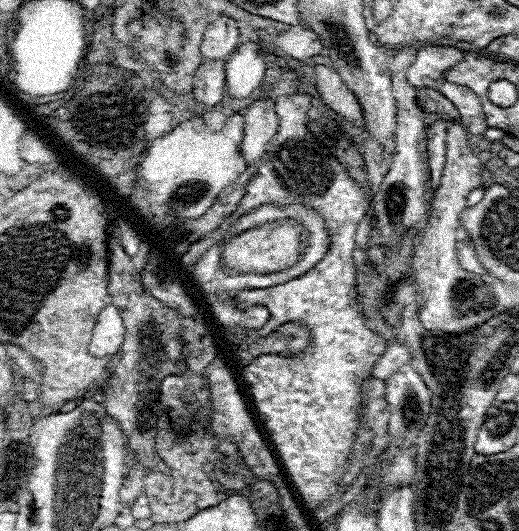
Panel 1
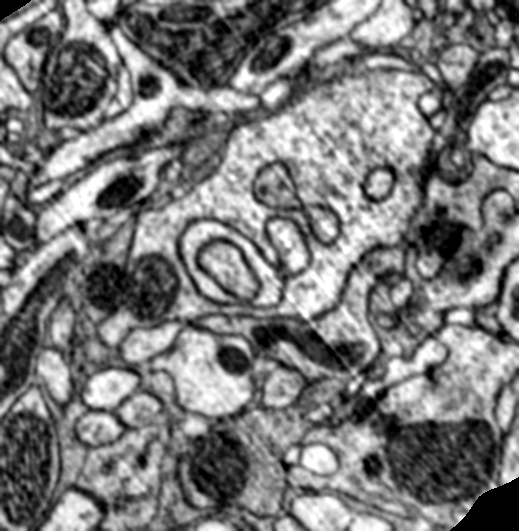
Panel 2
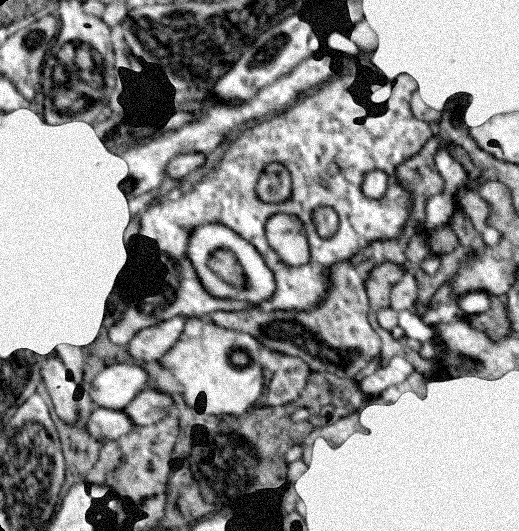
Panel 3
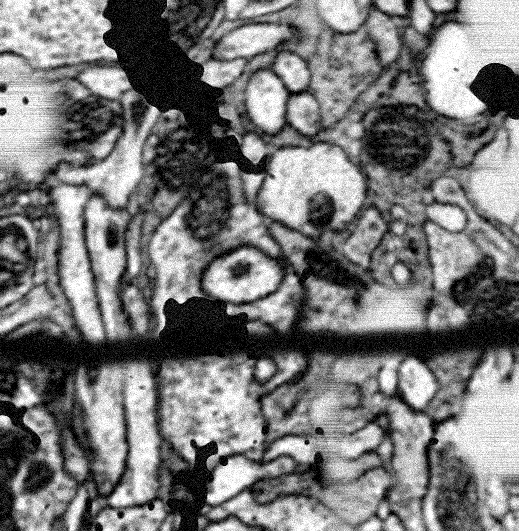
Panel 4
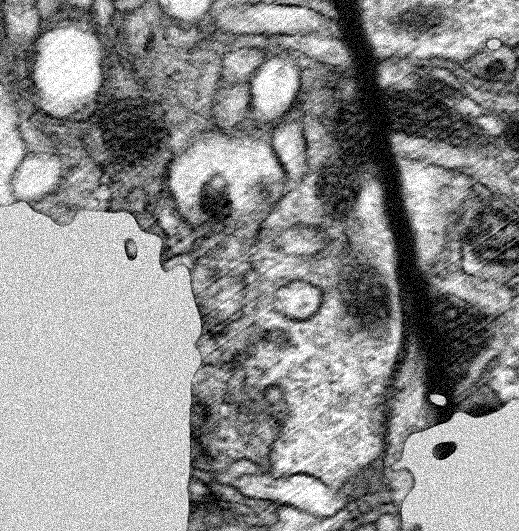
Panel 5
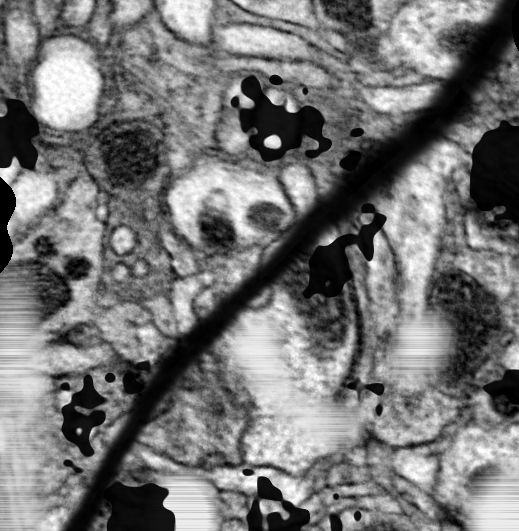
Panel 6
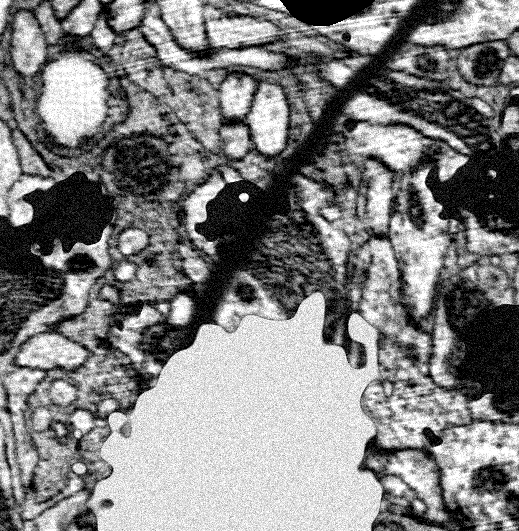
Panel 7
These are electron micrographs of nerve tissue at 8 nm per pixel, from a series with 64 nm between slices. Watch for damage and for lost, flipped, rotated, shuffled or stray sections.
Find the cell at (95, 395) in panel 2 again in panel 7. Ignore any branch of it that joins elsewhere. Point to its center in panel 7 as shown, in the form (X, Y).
(268, 124)

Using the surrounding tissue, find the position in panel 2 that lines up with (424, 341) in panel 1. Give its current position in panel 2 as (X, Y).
(210, 86)

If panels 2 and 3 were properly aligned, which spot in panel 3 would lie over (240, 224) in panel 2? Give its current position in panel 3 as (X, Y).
(240, 225)

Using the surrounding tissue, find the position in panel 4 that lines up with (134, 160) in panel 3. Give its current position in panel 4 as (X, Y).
(98, 260)

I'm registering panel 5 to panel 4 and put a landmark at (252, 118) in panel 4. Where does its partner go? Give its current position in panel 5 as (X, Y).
(292, 96)

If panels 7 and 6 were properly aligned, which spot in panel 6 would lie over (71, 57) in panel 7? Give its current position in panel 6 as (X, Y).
(65, 55)

